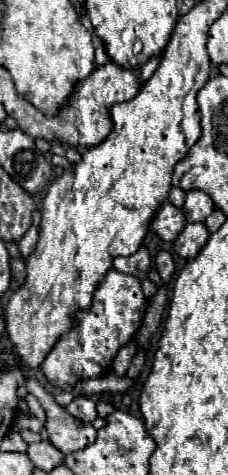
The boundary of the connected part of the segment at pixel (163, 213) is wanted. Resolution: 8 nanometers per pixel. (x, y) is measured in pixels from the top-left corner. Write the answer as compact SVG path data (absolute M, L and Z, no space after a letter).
M164 202L158 212L154 214L152 218L152 224L150 228L164 240L164 242L172 242L184 228L186 220L184 220L184 214L182 210L174 208L170 202Z

